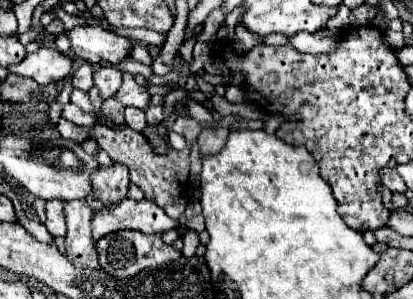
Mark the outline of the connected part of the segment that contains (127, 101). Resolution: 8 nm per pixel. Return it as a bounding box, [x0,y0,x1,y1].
[114,72,150,110]

